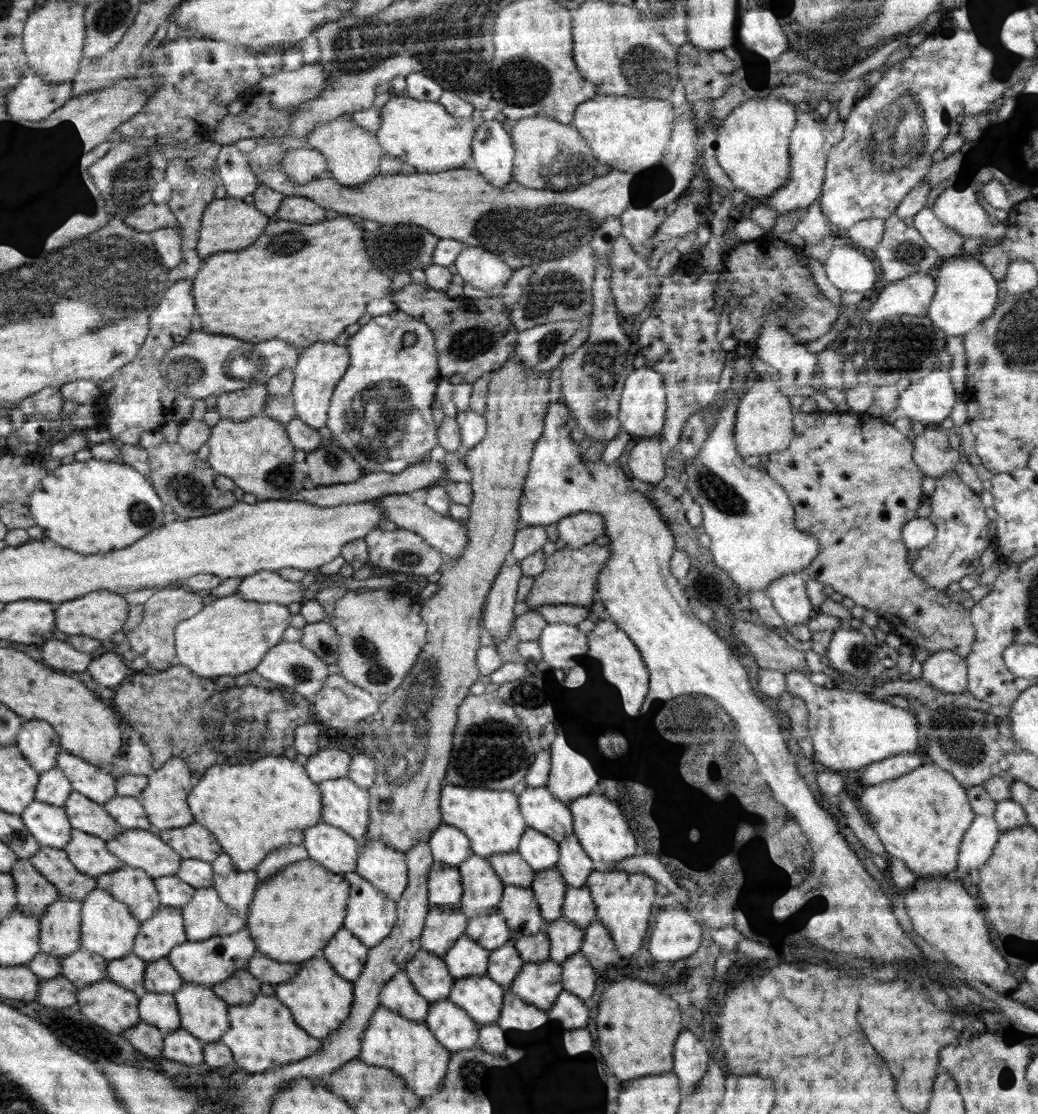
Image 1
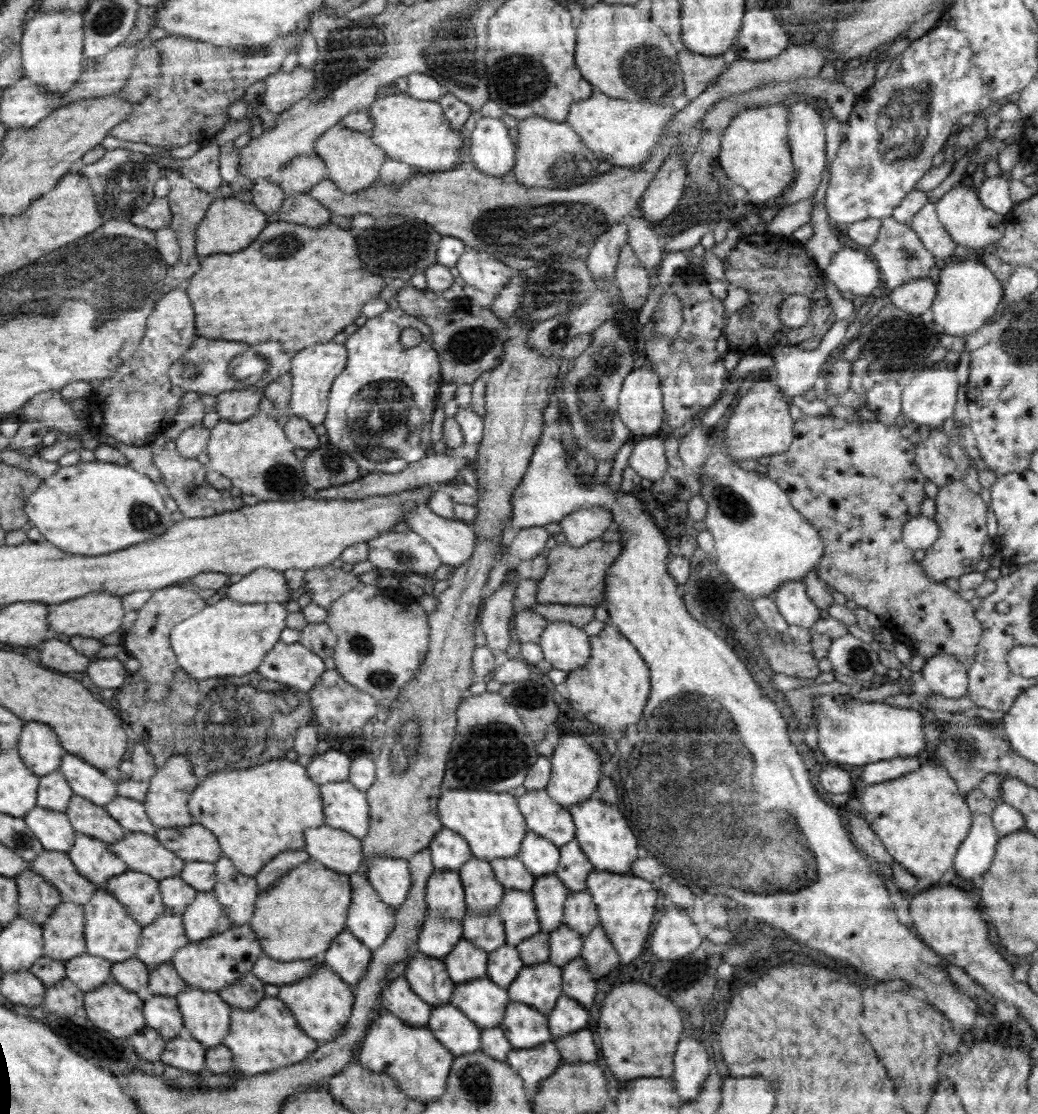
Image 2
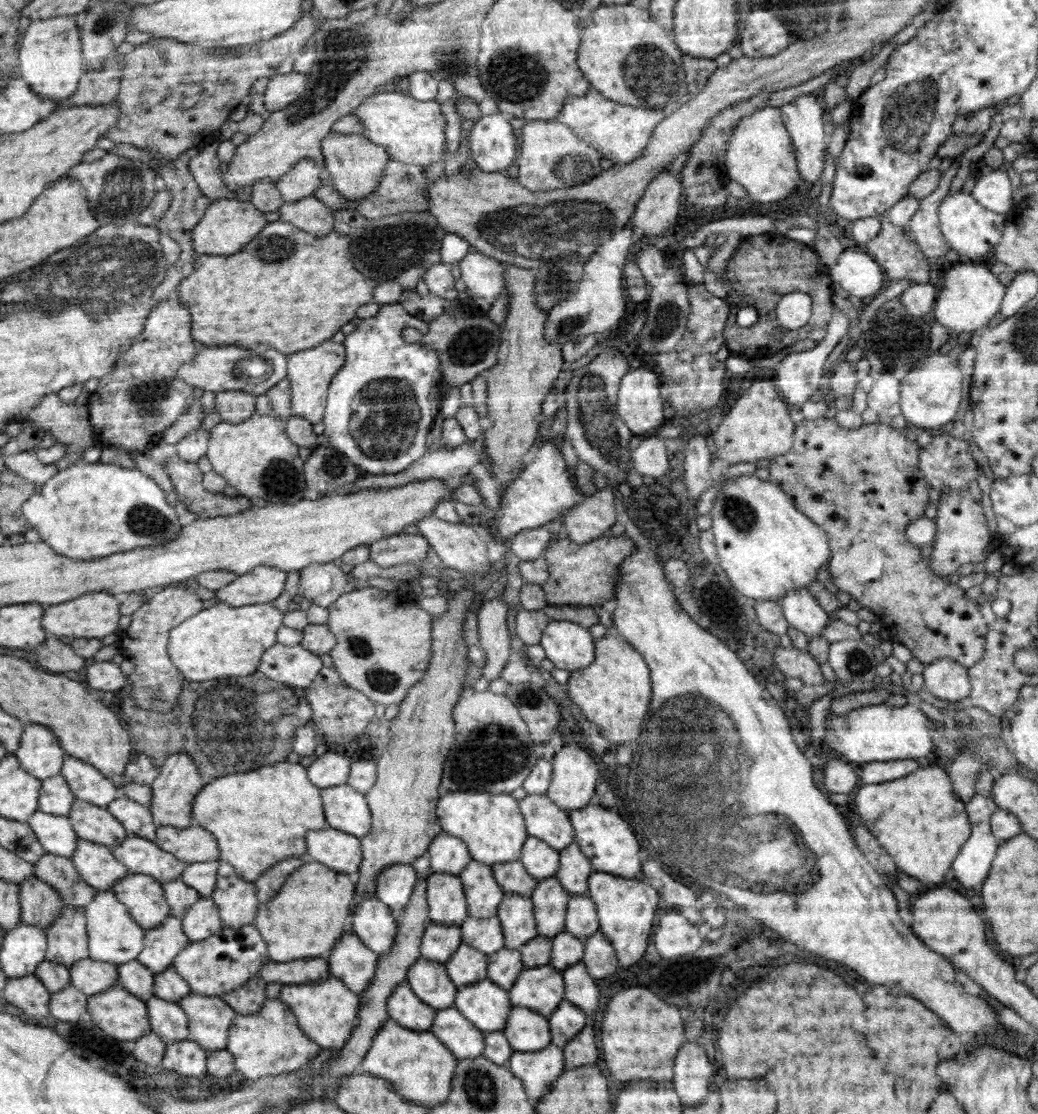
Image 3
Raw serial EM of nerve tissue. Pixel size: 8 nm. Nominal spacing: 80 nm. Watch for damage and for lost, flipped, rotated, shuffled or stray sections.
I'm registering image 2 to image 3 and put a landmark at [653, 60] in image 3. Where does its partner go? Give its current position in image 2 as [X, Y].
[653, 60]

